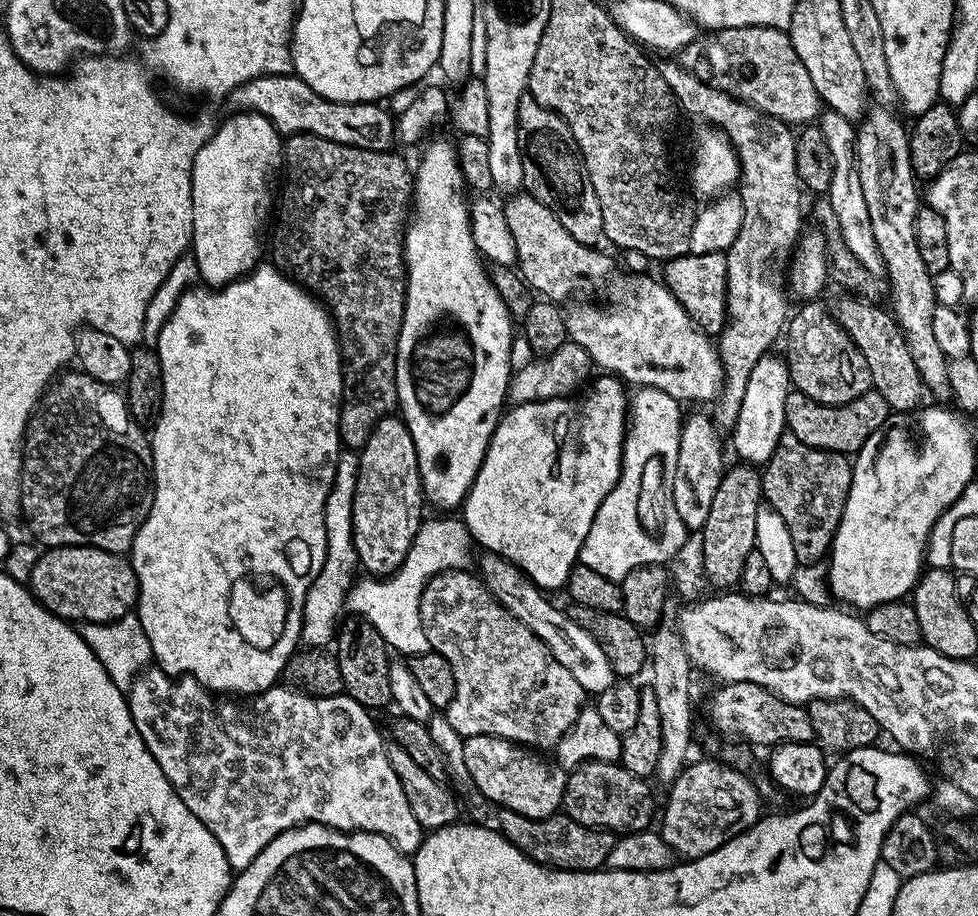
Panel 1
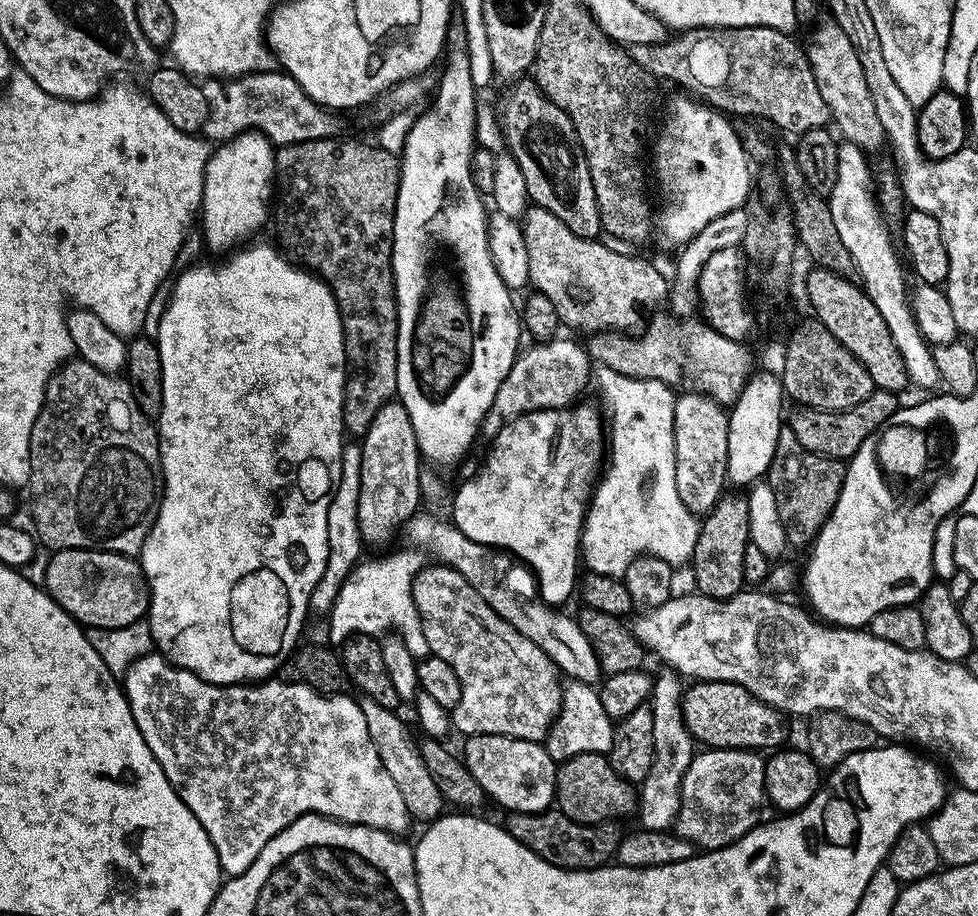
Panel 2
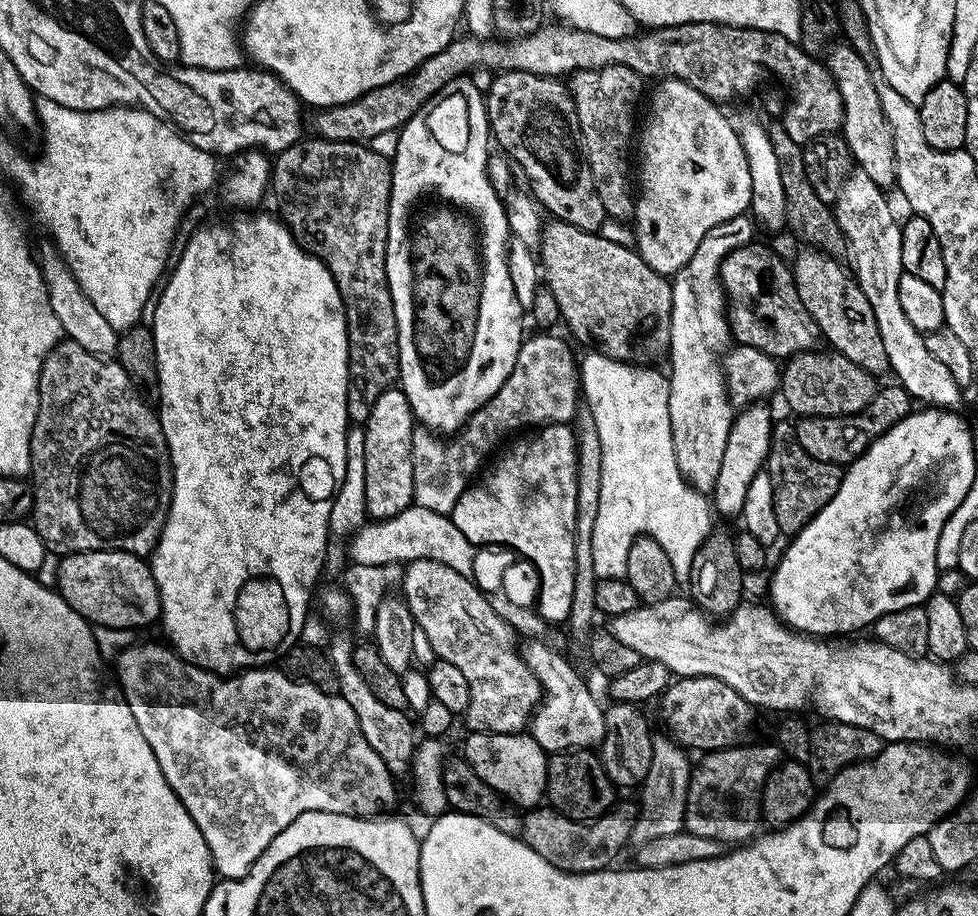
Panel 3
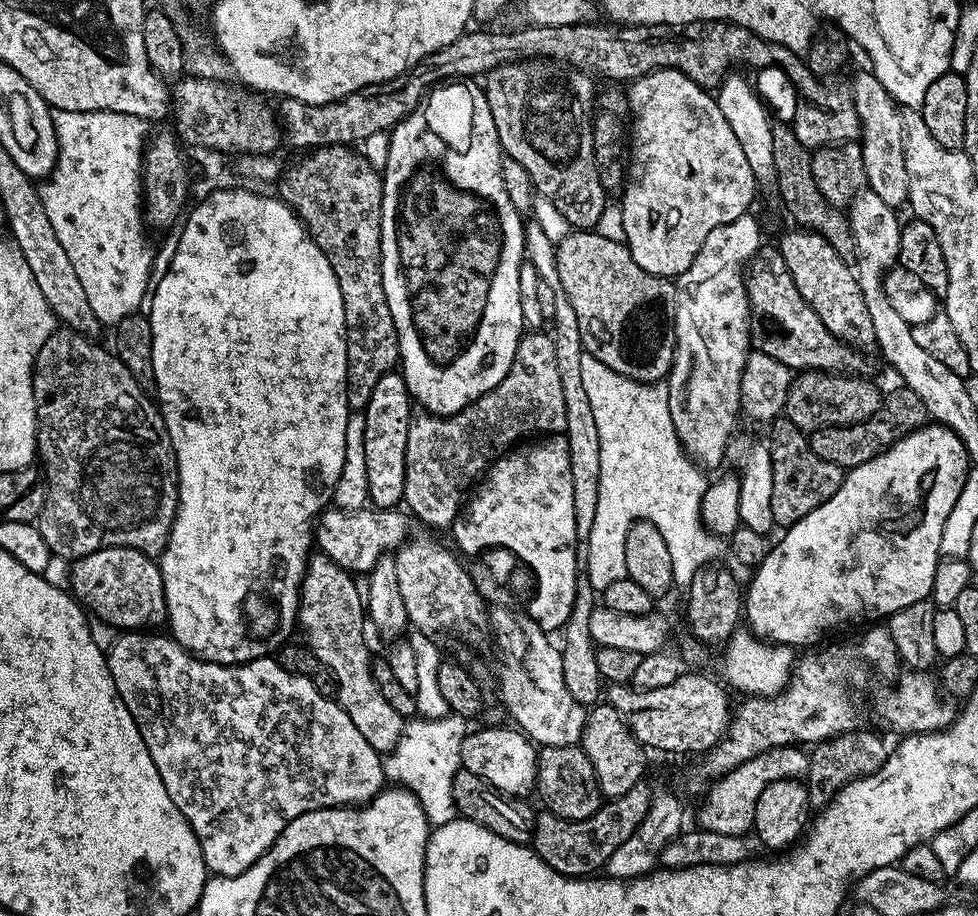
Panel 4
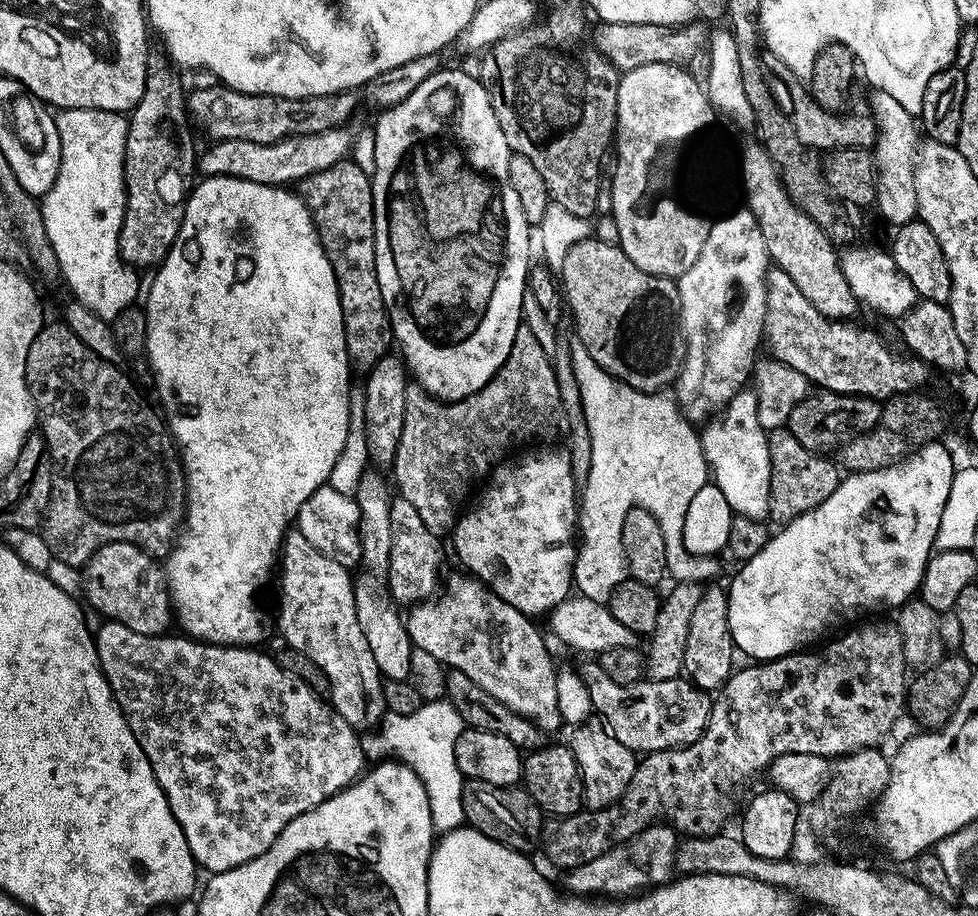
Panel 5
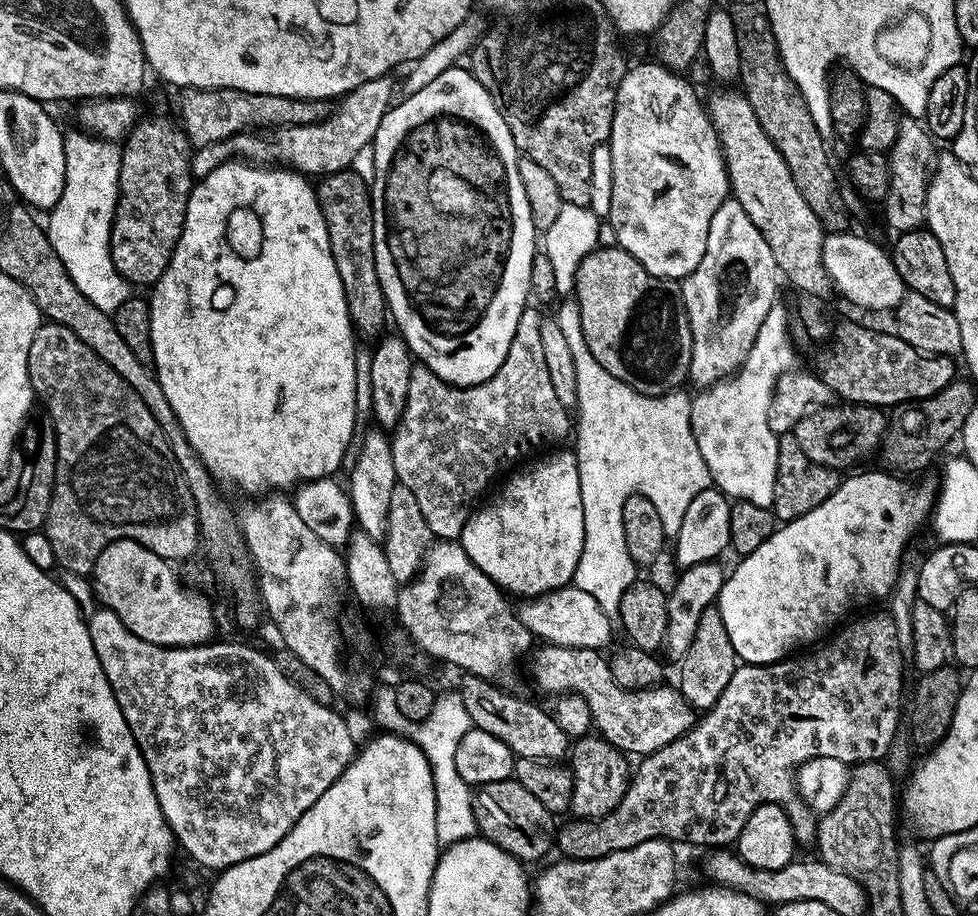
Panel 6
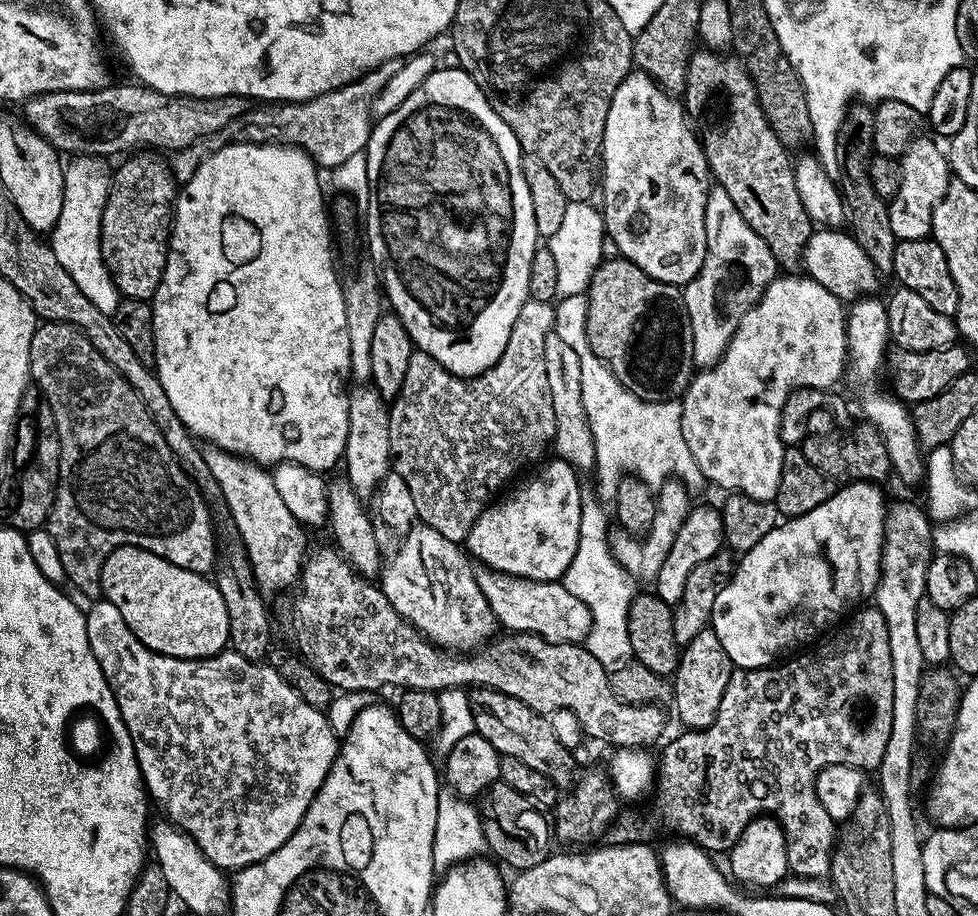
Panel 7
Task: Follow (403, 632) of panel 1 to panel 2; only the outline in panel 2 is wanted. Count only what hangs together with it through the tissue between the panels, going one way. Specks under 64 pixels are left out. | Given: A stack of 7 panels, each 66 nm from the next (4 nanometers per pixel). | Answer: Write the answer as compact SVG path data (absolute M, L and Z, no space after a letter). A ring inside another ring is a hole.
M411 546L401 552L392 552L381 560L368 560L356 565L352 573L342 582L338 598L327 613L328 636L336 646L343 645L351 636L371 636L391 630L403 638L410 654L417 658L429 655L428 643L422 634L422 622L412 597L412 579L426 567L425 553Z

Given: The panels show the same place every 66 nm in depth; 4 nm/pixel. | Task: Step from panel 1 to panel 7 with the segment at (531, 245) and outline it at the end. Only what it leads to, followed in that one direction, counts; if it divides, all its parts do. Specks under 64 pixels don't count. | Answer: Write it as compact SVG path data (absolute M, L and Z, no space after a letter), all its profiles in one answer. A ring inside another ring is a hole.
M615 259L596 265L586 291L590 350L638 398L662 402L683 397L694 375L694 338L681 289L650 278L630 260Z

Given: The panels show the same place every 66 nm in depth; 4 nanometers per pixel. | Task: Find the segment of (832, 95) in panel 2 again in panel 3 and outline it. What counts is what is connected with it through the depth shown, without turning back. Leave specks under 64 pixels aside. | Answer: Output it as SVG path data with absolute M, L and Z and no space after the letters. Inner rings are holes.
M836 42L827 49L826 67L838 88L844 107L842 135L848 144L855 167L863 170L880 188L888 190L896 182L894 162L894 138L882 114L882 102L878 102L878 90L874 86L873 69L846 42Z

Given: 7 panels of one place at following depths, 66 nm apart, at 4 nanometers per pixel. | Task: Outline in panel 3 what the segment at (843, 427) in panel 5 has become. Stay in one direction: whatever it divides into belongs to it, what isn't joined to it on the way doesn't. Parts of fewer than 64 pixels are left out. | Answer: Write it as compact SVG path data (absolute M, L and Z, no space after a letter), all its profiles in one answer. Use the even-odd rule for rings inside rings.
M831 350L797 352L783 365L779 395L784 395L788 408L801 416L853 416L861 412L878 391L877 377L854 362Z

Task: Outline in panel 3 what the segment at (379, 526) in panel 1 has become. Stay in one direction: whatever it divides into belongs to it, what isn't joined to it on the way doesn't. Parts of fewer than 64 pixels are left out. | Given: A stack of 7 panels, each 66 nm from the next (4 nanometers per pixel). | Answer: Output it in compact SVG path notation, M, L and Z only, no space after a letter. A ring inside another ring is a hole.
M393 386L374 402L370 418L363 424L364 461L366 462L366 510L372 520L394 518L402 510L411 508L414 501L414 464L410 462L412 431L418 421L412 415L412 407L406 394Z

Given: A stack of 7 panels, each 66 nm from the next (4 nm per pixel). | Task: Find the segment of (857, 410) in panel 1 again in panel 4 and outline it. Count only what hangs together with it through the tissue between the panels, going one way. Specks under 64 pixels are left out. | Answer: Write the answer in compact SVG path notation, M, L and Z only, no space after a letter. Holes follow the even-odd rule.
M897 386L889 396L887 393L883 397L880 409L863 424L819 428L808 436L808 441L818 458L826 458L826 462L834 462L834 466L847 470L862 466L862 462L870 462L870 458L874 458L906 434L924 427L929 420L926 406L922 406L922 398L918 398L914 390Z

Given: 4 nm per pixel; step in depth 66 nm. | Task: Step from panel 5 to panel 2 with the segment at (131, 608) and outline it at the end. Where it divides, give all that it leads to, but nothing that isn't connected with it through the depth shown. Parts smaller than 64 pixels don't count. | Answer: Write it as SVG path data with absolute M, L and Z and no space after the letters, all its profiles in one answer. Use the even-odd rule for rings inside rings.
M62 548L51 553L44 568L42 587L77 624L90 628L128 628L139 624L148 614L148 579L140 569L139 559L117 552L100 552L96 548Z

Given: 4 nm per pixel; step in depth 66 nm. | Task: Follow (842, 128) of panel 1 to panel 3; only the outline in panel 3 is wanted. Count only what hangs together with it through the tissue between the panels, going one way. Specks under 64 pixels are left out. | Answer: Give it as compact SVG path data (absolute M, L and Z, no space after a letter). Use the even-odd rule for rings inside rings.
M853 167L834 205L836 221L848 240L850 260L856 263L856 268L854 267L856 283L859 284L862 294L866 294L866 302L870 302L870 310L874 310L874 322L878 322L878 334L882 334L882 346L886 346L888 367L891 375L897 376L893 377L900 387L907 390L913 401L921 405L945 410L959 409L962 386L954 382L950 370L946 370L946 366L942 366L942 362L938 362L938 358L934 358L934 354L926 350L924 336L917 328L910 326L910 318L906 318L906 313L902 310L902 302L898 302L898 282L901 274L905 272L902 266L901 221L892 217L892 208L884 196L887 196L885 189L878 187L863 170Z

